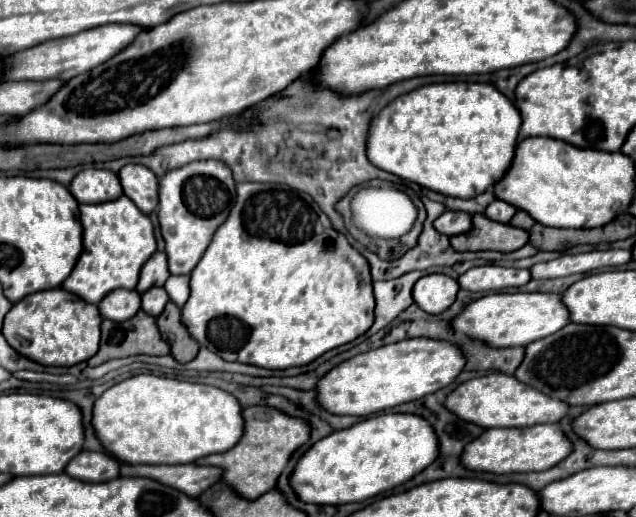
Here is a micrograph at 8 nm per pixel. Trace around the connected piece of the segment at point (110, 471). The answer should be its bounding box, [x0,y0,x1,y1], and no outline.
[65,451,119,481]

